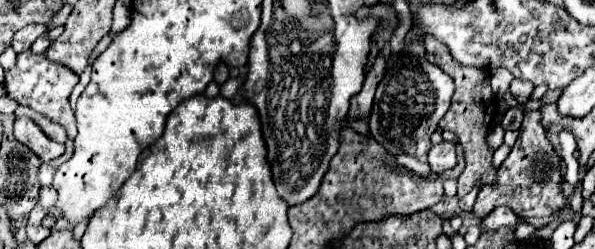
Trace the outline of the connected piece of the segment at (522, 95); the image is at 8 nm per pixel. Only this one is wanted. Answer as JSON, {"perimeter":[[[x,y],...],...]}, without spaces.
{"perimeter":[[[514,79],[510,85],[510,93],[518,103],[524,103],[532,95],[532,89],[534,85],[530,81],[520,81],[520,79]]]}

